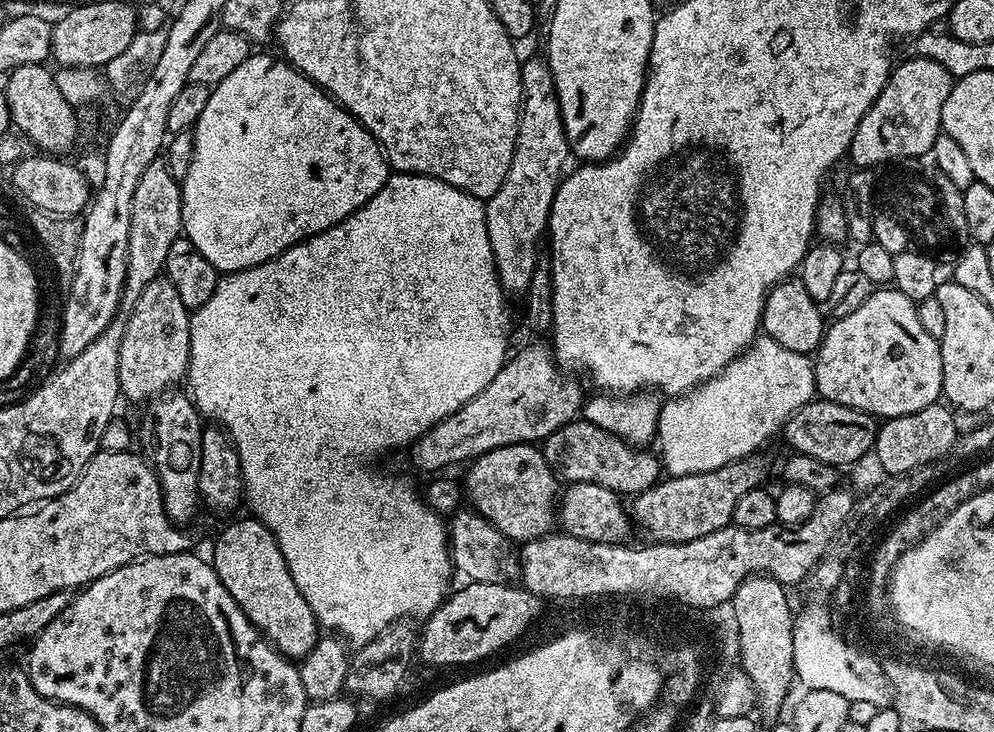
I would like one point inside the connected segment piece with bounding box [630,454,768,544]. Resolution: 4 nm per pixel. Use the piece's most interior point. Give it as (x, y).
(677, 509)

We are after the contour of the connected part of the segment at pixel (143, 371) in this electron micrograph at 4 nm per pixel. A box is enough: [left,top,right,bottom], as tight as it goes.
[120,275,190,401]

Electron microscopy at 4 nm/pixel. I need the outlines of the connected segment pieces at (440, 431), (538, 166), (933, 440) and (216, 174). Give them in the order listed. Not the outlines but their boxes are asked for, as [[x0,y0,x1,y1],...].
[[410,343,582,474],[486,59,570,294],[874,402,956,477],[182,54,390,274]]

